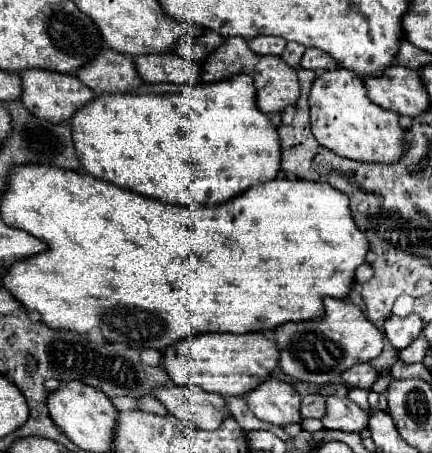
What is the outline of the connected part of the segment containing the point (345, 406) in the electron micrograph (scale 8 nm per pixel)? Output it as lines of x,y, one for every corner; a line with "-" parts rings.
327,397
327,413
323,417
323,425
327,429
339,429
347,433
361,433
369,427
371,411
365,413
365,409
357,407
347,397

